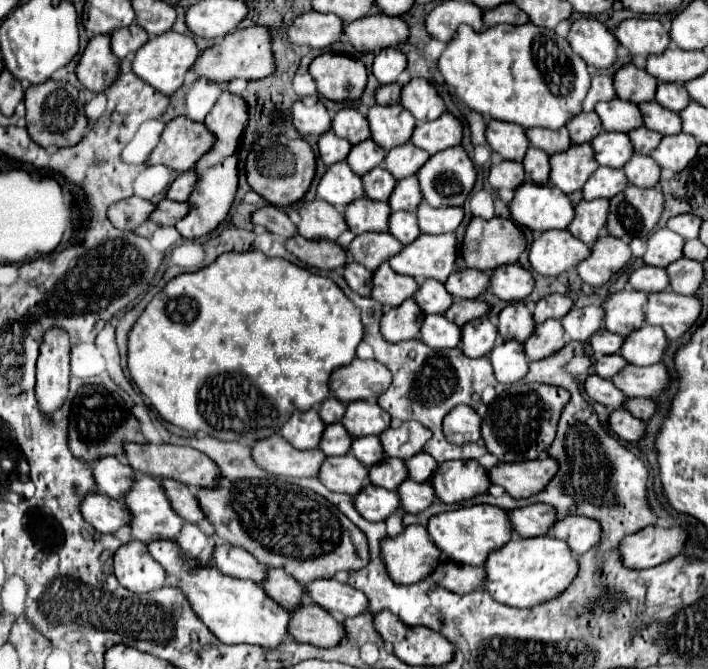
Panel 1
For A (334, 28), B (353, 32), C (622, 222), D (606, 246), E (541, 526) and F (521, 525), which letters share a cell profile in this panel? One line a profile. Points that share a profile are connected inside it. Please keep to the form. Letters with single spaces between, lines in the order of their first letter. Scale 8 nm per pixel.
A
B
C
D
E F

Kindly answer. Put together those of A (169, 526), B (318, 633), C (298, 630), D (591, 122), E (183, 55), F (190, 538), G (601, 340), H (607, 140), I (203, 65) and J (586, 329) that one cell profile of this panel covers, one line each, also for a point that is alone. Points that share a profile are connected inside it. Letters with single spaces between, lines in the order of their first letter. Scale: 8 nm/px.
A
B C
D
E
F
G
H
I
J

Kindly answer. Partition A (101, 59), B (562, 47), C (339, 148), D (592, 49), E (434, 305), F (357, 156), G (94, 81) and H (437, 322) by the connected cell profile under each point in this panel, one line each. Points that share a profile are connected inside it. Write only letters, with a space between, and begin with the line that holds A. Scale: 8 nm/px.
A G
B
C
D
E
F
H

